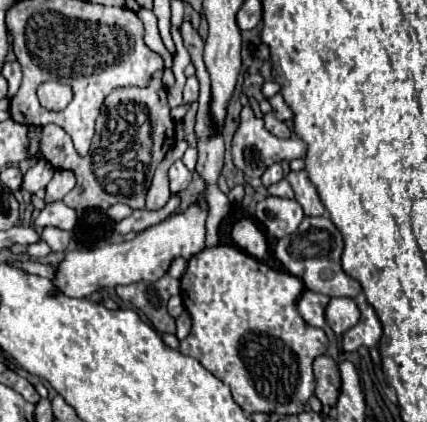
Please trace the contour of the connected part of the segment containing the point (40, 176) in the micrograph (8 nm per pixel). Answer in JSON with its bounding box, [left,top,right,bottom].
[22,159,54,193]

